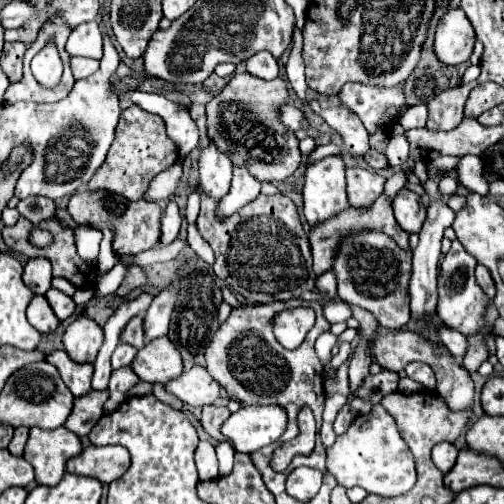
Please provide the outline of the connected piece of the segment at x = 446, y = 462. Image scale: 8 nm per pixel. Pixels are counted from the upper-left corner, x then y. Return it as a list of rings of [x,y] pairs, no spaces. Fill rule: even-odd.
[[[438,443],[432,449],[432,459],[442,473],[448,473],[452,469],[452,465],[456,463],[456,457],[458,457],[458,449],[452,443]]]

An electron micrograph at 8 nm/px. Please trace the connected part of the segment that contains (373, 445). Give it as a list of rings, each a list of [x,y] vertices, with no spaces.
[[[374,407],[368,415],[356,417],[348,431],[336,437],[336,443],[328,449],[326,471],[336,477],[338,485],[362,487],[368,493],[382,497],[398,497],[408,493],[416,485],[414,457],[398,433],[394,417],[384,407]]]

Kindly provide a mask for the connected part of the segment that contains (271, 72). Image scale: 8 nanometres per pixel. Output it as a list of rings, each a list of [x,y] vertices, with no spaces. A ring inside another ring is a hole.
[[[260,51],[260,53],[256,53],[254,57],[250,57],[246,61],[246,71],[254,77],[272,81],[272,79],[278,77],[278,61],[270,53]]]

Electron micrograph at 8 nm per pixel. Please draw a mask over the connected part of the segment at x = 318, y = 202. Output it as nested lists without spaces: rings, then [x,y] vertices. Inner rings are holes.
[[[334,155],[308,165],[304,179],[304,215],[310,227],[332,219],[350,207],[346,199],[344,163],[340,157]]]

